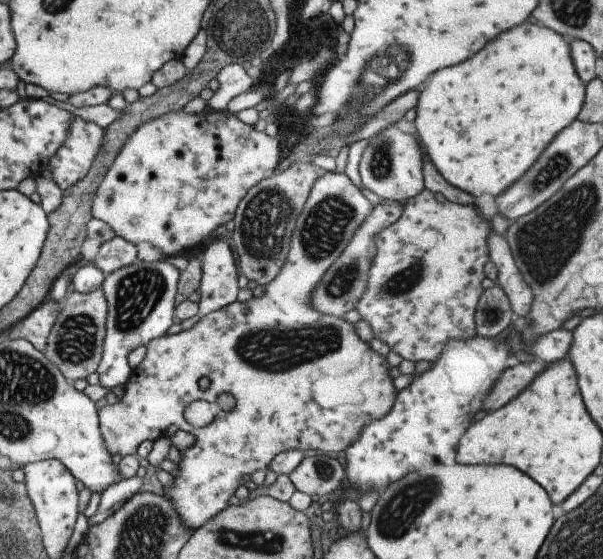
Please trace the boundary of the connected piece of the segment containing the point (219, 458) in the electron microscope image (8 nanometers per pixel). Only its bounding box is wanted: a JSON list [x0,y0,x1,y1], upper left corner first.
[97,172,396,531]

